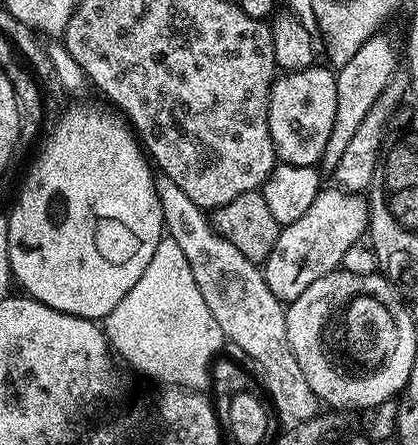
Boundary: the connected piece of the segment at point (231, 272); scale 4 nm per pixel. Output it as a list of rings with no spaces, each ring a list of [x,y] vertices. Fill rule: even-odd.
[[[162,173],[155,176],[155,188],[158,200],[161,201],[163,223],[168,238],[175,240],[189,262],[193,279],[205,300],[205,305],[216,318],[224,338],[231,342],[253,362],[257,363],[263,373],[263,385],[271,399],[272,408],[285,419],[286,422],[303,422],[318,416],[321,404],[316,395],[309,389],[305,381],[305,373],[301,365],[297,365],[297,357],[293,354],[292,345],[289,343],[287,314],[284,304],[269,289],[262,268],[251,261],[239,249],[234,248],[229,241],[221,237],[212,226],[208,214],[193,201],[189,200],[184,192],[170,178]]]

